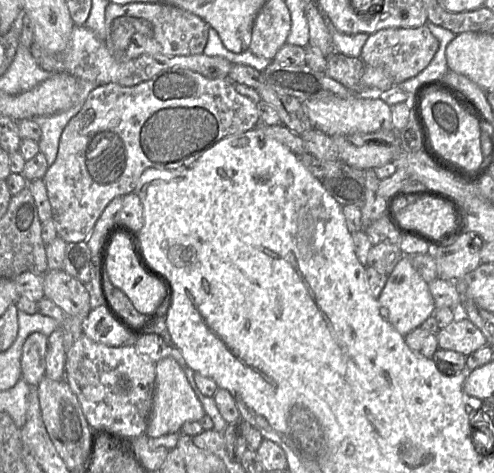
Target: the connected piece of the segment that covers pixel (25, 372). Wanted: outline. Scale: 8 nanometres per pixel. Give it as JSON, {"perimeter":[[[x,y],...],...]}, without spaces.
{"perimeter":[[[40,332],[30,334],[22,348],[22,379],[37,387],[45,376],[48,336]]]}

